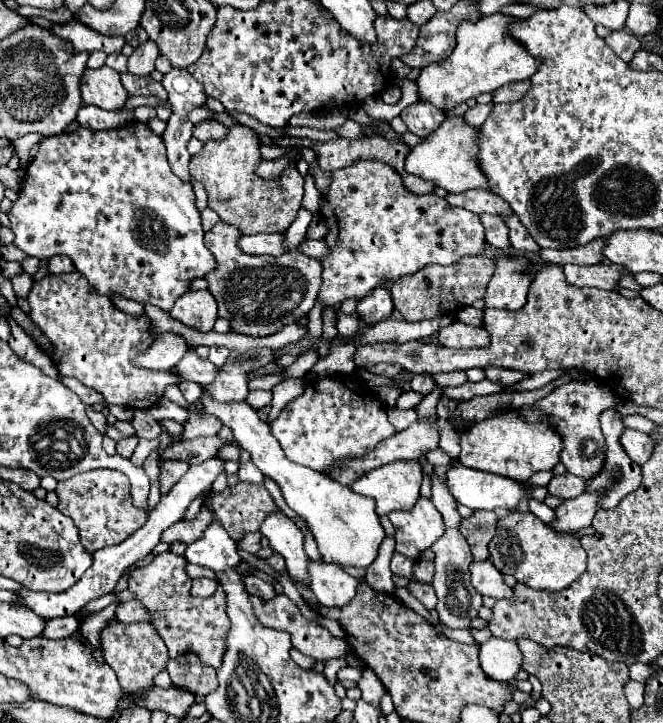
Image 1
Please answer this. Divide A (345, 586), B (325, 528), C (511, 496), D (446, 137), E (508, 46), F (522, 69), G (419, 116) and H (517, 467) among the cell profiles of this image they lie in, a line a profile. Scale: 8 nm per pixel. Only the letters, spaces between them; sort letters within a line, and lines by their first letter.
A
B
C
D
E F
G
H

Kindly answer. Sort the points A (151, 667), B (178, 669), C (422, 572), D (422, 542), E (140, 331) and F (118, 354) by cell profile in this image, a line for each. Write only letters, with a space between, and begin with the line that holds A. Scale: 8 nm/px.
A
B
C
D
E F

